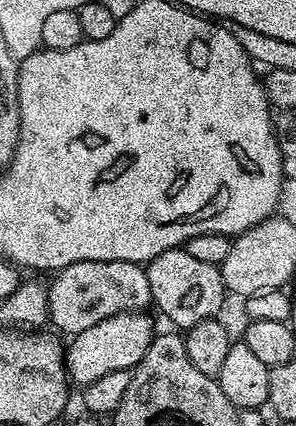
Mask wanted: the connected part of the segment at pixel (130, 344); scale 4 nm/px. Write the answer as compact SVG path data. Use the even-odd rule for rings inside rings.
M145 311L121 312L112 318L104 318L104 322L96 322L96 326L88 326L88 330L73 336L64 352L67 377L75 385L78 383L79 386L85 386L96 382L96 378L104 378L104 374L112 374L112 370L133 370L140 358L144 358L156 335L154 320L146 315L150 314Z

